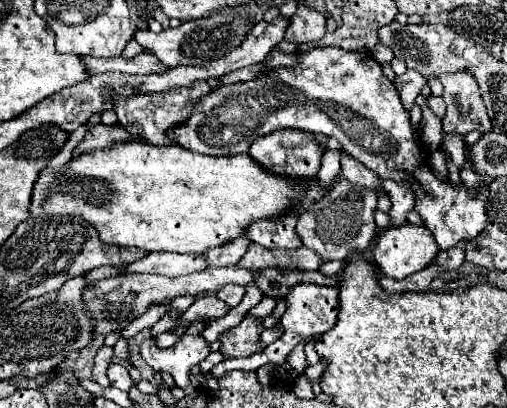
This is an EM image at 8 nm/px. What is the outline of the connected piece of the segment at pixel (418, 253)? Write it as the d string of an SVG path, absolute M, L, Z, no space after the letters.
M417 225L387 227L385 231L381 231L381 235L377 239L377 245L373 249L371 261L375 263L379 273L383 273L385 277L405 279L407 275L413 275L413 273L425 269L431 263L431 259L437 255L437 251L439 251L439 245L431 237L429 229L421 229Z

